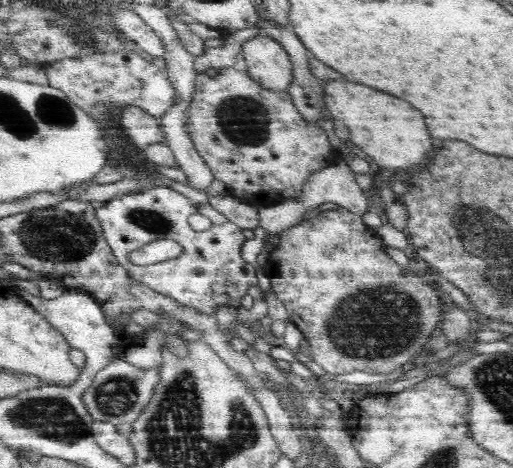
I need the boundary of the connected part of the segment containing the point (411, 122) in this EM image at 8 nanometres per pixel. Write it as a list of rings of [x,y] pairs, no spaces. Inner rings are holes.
[[[326,80],[322,82],[322,88],[323,100],[332,118],[344,122],[351,133],[352,144],[370,156],[380,168],[410,170],[422,166],[422,162],[432,150],[432,140],[424,126],[424,116],[414,106],[370,86],[352,82]],[[372,122],[392,122],[392,124],[372,124]]]

